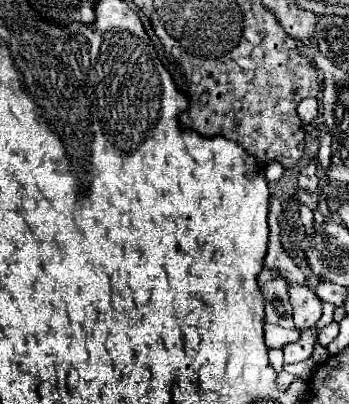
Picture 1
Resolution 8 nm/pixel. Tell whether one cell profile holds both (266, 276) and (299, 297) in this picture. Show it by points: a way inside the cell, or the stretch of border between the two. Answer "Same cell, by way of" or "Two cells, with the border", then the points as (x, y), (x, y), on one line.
Two cells, with the border (289, 284), (287, 292), (293, 309), (293, 320), (297, 329)

